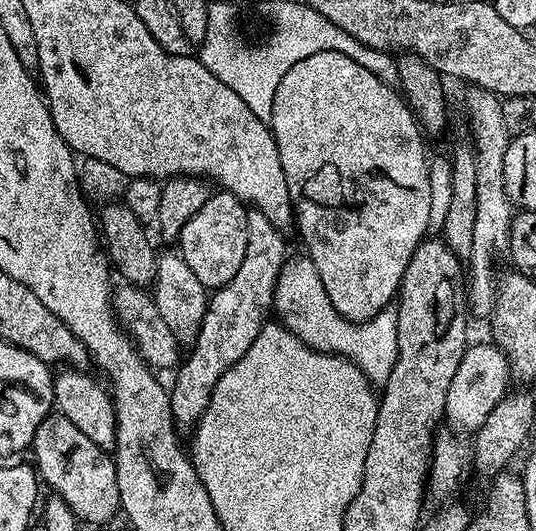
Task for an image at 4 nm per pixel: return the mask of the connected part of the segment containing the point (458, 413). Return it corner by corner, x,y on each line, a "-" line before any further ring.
467,346
464,357
460,357
460,365
456,365
452,385
448,385
445,422
455,432
478,431
480,425
484,425
488,413
492,413
492,409
496,409
496,405
504,398
507,391
511,390
510,362
506,360
506,355
498,346
489,346

